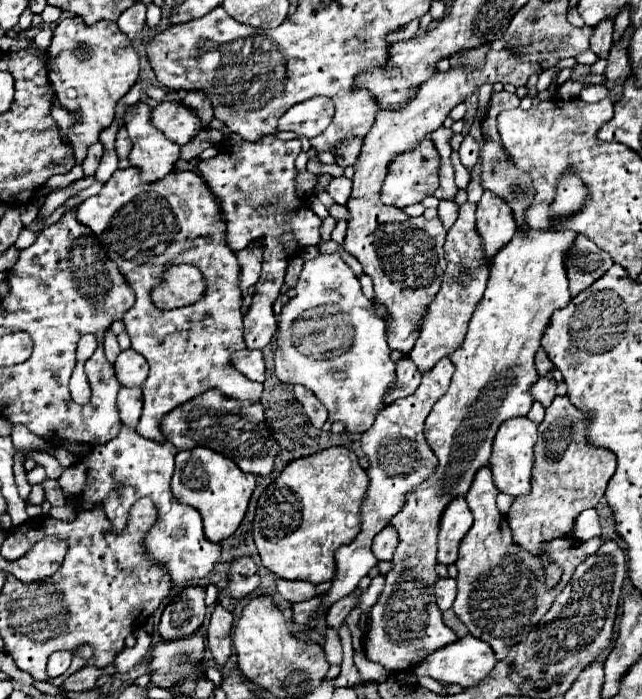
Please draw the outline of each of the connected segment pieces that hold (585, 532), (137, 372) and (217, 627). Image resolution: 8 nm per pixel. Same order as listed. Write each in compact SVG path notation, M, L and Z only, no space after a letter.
M585 510L579 514L579 518L575 520L575 530L573 534L577 536L577 540L589 540L595 536L601 536L601 524L599 524L599 516L595 510Z
M129 348L119 354L115 362L115 372L117 372L117 380L121 382L121 386L141 386L147 378L149 366L141 354Z
M219 604L213 606L213 612L209 616L209 626L207 626L207 644L213 654L213 660L219 666L225 666L225 662L233 654L231 646L231 626L233 626L233 616Z

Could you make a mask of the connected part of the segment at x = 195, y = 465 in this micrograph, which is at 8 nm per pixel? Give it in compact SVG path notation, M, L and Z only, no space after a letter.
M199 446L193 450L183 450L175 456L175 474L171 488L177 502L197 508L203 518L203 530L207 540L217 544L229 538L239 528L247 512L249 498L255 490L255 476L241 472L233 460Z

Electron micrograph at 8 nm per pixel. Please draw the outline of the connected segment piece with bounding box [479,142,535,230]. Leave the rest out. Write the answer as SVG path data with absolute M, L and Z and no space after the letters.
M495 142L495 146L483 146L479 158L483 190L503 198L515 216L517 230L527 230L525 206L533 202L535 194L529 174L517 170L515 162L511 162L511 156L499 142Z

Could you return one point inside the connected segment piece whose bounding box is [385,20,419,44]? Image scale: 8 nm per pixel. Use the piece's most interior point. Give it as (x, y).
(409, 30)

